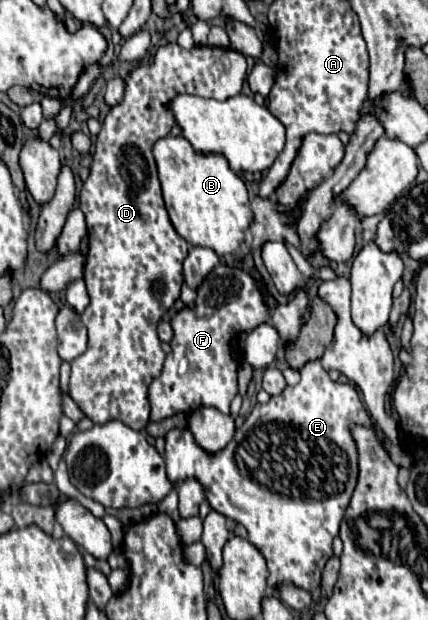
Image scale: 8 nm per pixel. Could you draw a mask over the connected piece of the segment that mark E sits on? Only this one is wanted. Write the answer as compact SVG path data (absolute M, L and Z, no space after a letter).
M310 361L300 369L300 383L288 385L280 395L270 397L266 405L256 405L244 425L234 433L234 439L218 455L206 455L194 441L188 429L172 429L166 435L166 471L176 485L184 479L200 479L204 483L210 509L220 511L226 519L242 523L248 529L248 539L264 555L268 563L268 591L276 593L284 583L296 585L312 593L320 587L320 575L326 561L332 557L332 541L338 535L340 521L350 503L358 479L358 453L350 435L354 423L372 429L372 421L350 383L330 381L320 361Z

